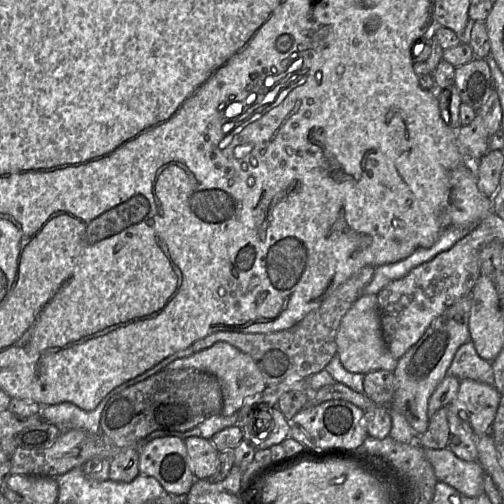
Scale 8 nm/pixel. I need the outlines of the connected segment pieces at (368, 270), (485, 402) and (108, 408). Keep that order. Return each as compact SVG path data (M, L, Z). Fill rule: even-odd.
M365 266L334 290L321 305L309 312L291 328L272 333L242 333L217 331L191 345L193 352L211 347L218 341L225 341L250 355L261 371L266 387L284 380L309 378L325 369L337 352L336 334L340 322L351 306L363 295L365 286L371 281L374 267Z
M463 379L454 402L465 412L465 420L475 434L485 434L490 431L500 400L501 393L494 385Z
M188 368L188 369L179 369L179 370L167 370L163 369L147 379L140 381L136 384L133 384L126 389L122 390L120 393L114 395L112 398L110 398L103 409L101 416L100 416L100 433L109 438L114 444L116 444L119 447L129 447L133 446L136 443L140 446L140 441L145 438L150 433L156 431L156 430L168 430L168 431L179 431L179 432L185 432L188 430L193 429L200 423L202 423L204 420L210 418L211 416L218 415L221 413L223 407L223 393L221 389L221 385L218 381L218 379L209 373L199 371L196 369Z

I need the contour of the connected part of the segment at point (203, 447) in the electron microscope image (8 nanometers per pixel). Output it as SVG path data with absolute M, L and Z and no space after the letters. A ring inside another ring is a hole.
M193 436L184 442L195 478L200 480L211 478L218 467L219 458L219 451L212 441Z

